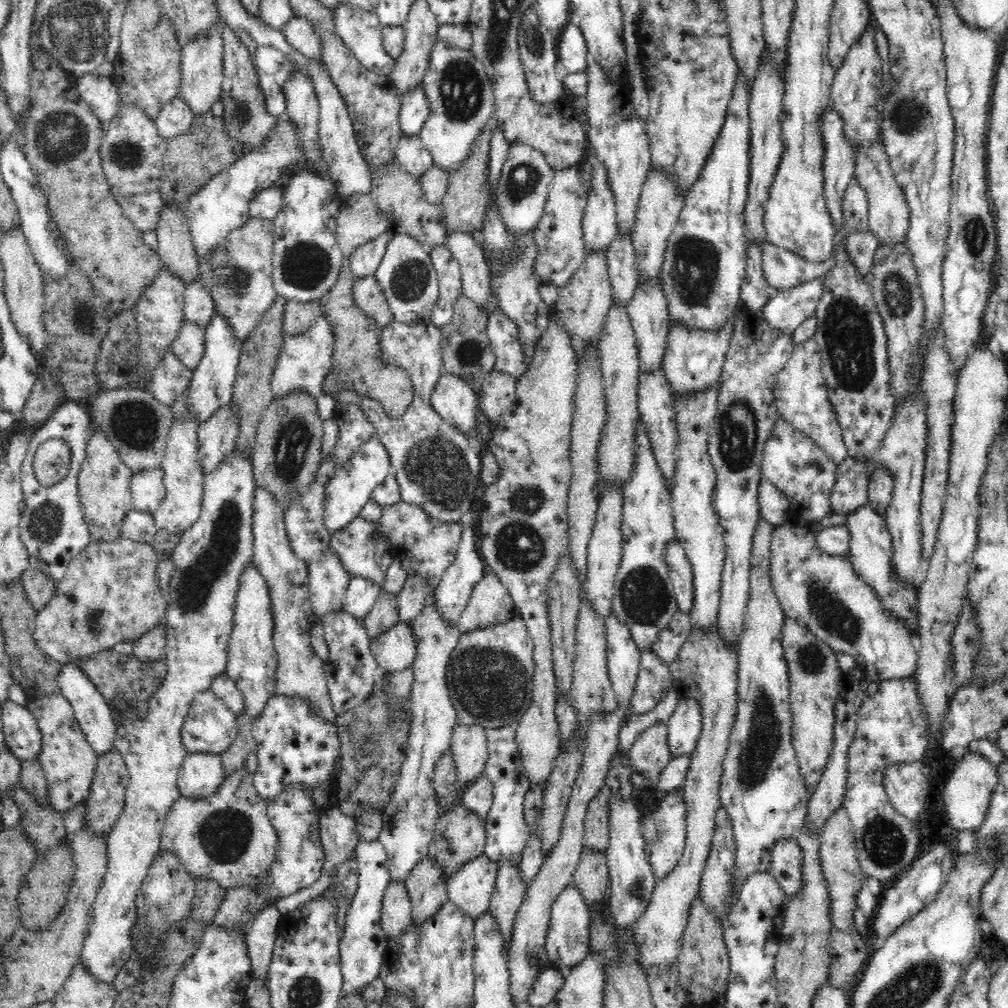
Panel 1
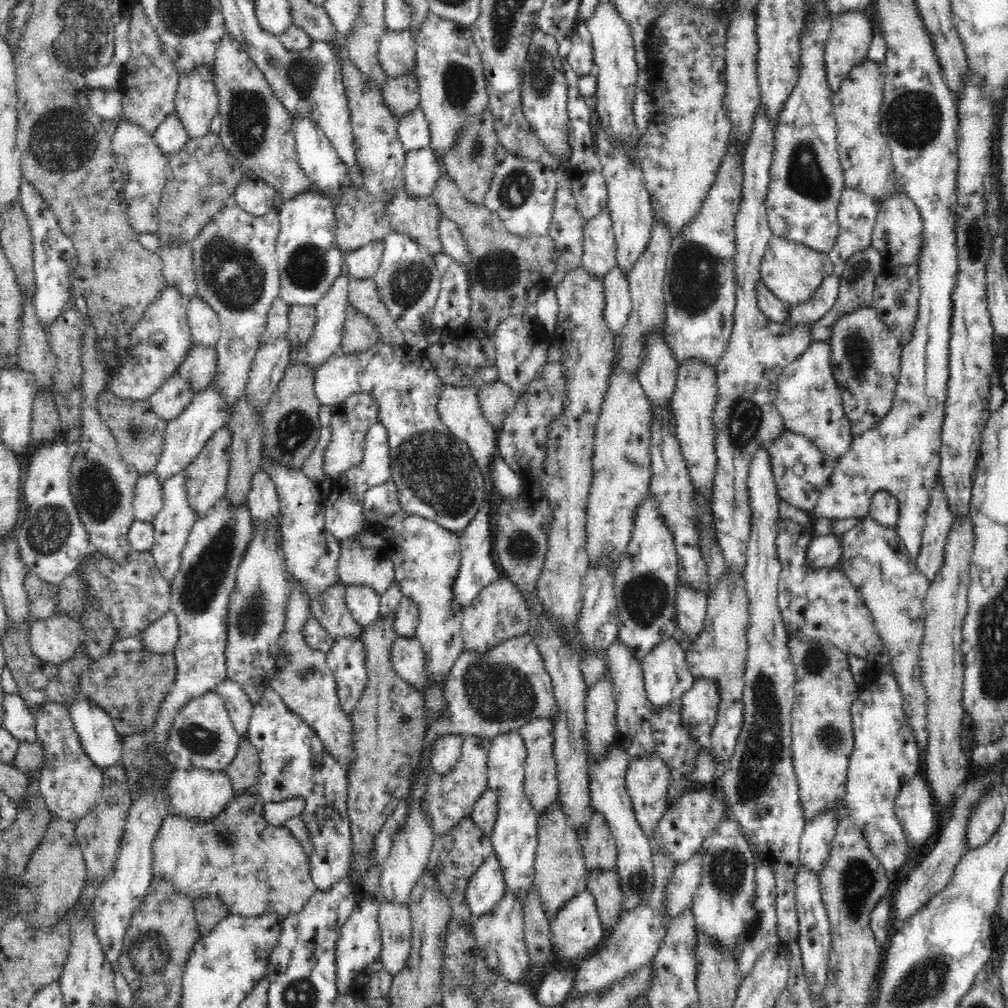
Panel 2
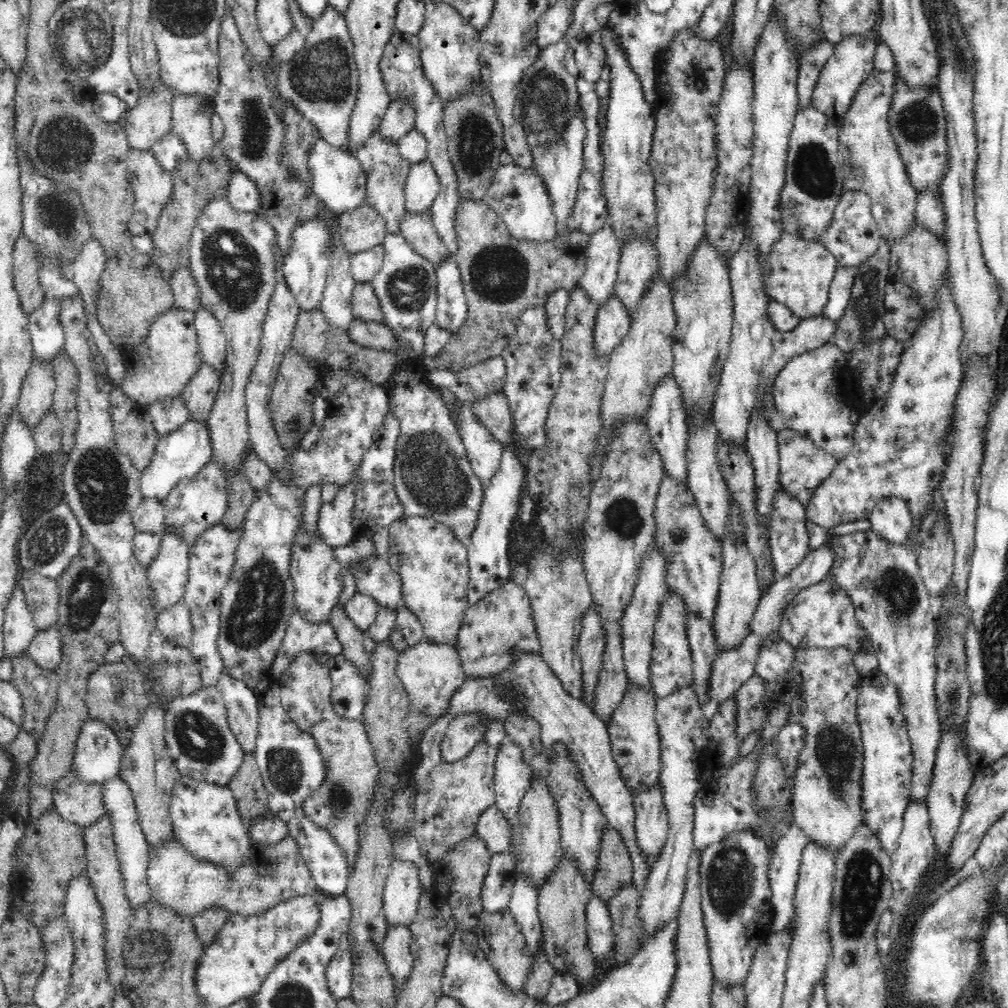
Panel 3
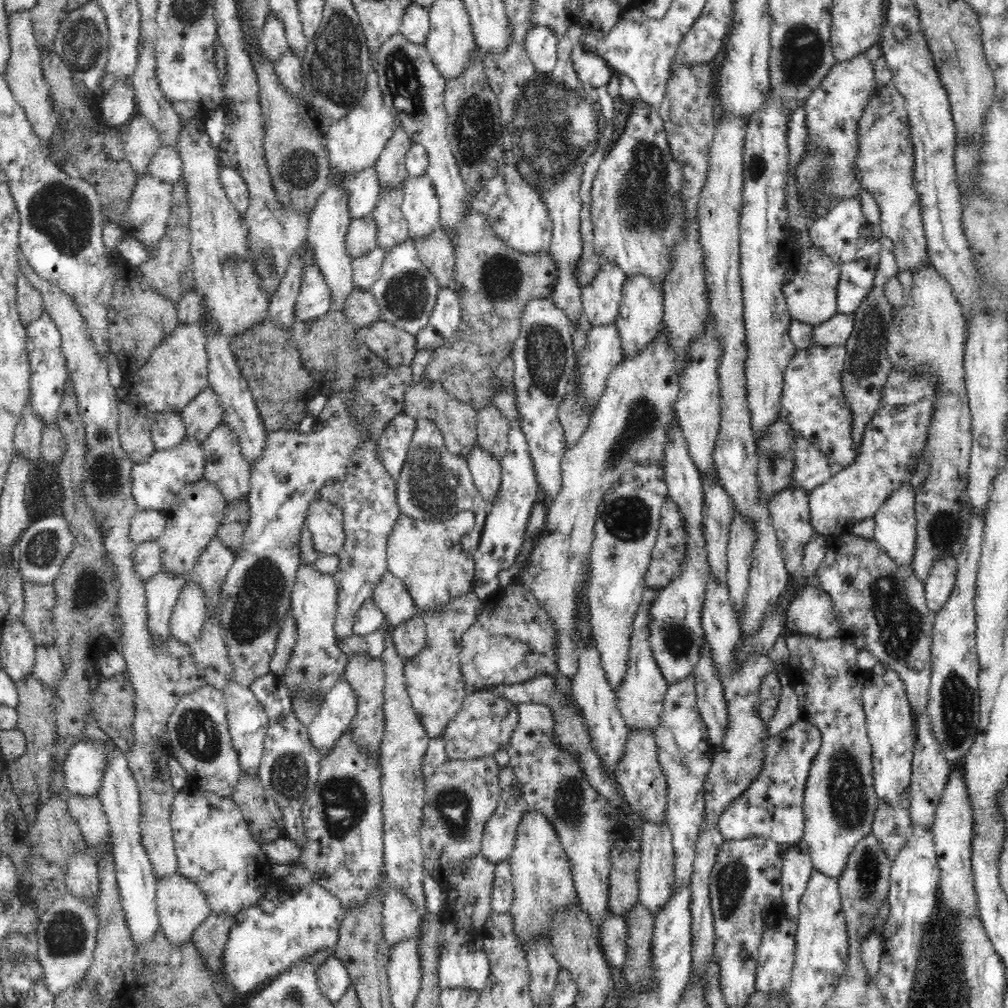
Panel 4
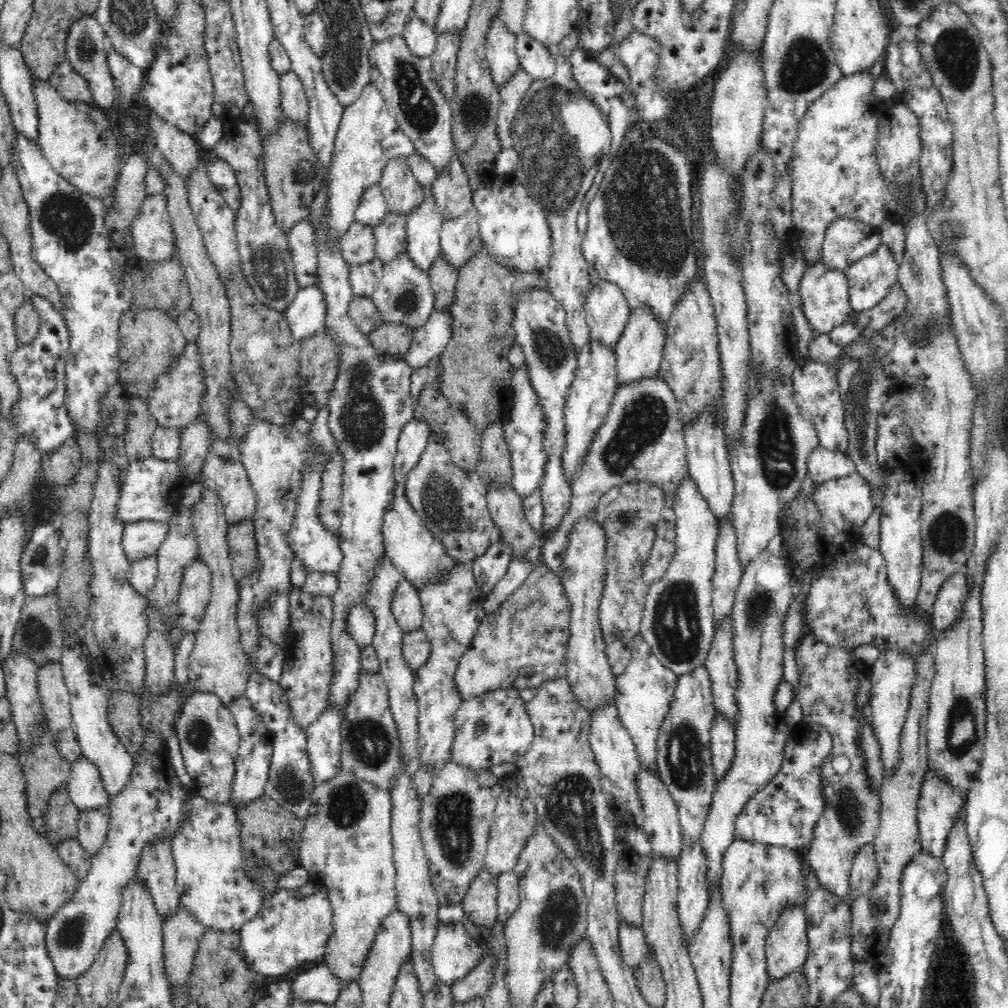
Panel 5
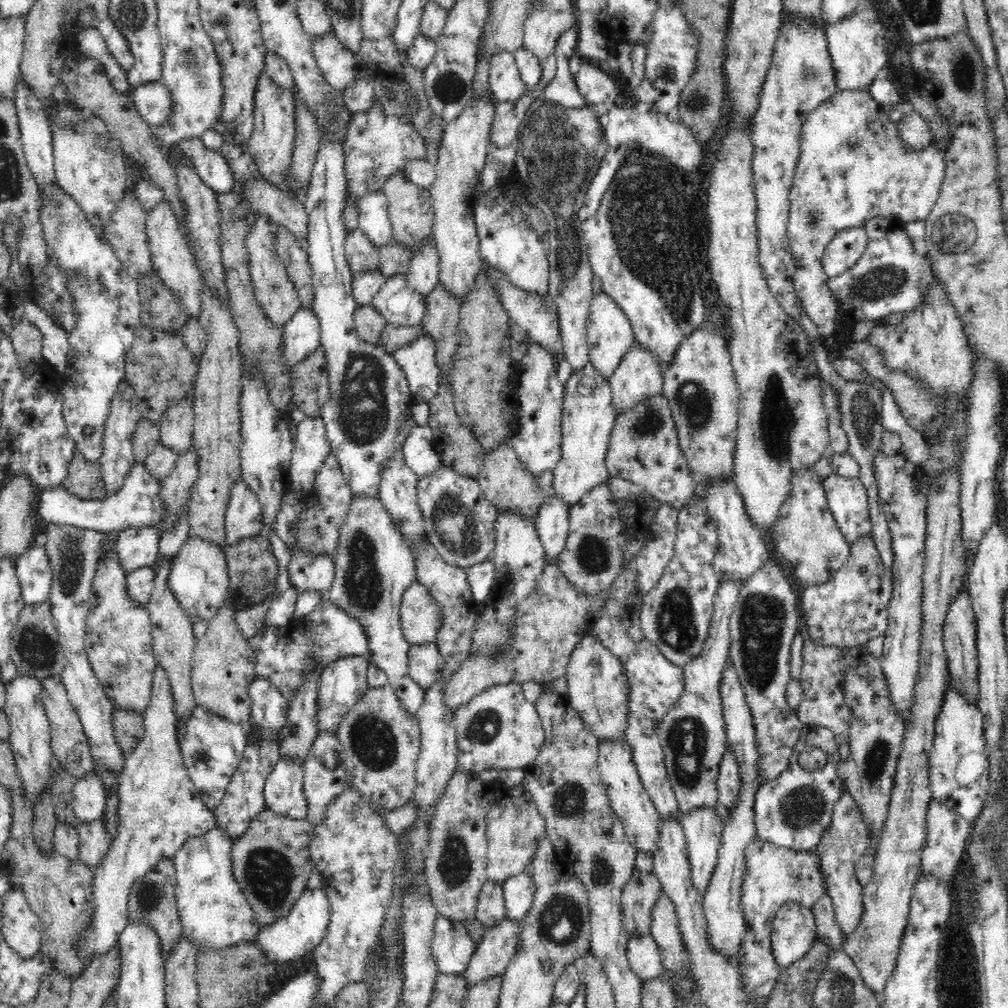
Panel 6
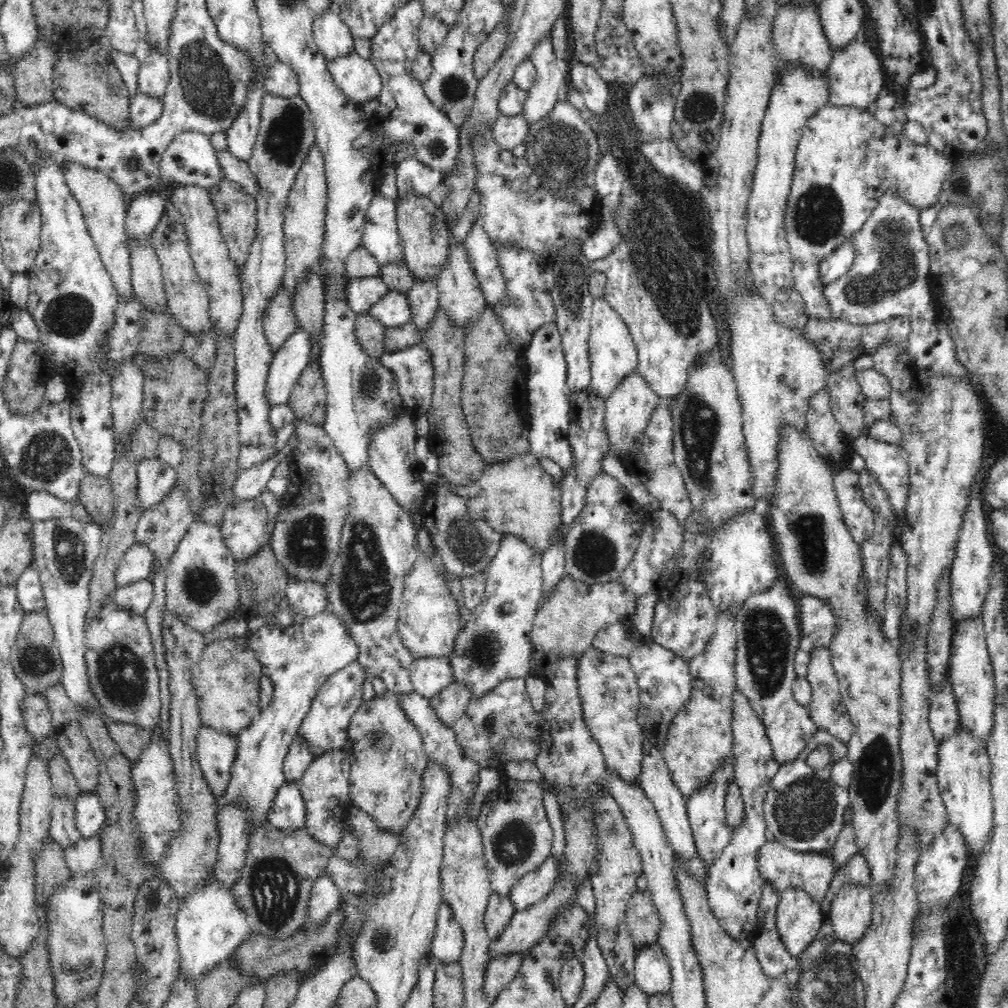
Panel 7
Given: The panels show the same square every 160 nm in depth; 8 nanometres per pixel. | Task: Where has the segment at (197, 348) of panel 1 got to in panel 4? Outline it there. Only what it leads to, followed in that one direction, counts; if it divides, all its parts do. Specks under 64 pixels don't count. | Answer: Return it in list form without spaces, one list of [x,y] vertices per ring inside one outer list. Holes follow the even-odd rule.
[[[210,385],[205,386],[180,412],[186,438],[196,438],[202,444],[220,426],[223,414],[220,397]]]

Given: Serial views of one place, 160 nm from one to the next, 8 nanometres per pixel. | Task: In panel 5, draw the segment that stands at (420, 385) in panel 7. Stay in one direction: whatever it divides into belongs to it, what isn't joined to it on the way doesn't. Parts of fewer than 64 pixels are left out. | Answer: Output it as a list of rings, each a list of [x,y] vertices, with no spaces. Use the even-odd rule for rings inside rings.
[[[434,309],[424,326],[415,328],[413,344],[404,360],[413,368],[424,368],[432,358],[438,358],[452,336],[452,313],[448,309]]]

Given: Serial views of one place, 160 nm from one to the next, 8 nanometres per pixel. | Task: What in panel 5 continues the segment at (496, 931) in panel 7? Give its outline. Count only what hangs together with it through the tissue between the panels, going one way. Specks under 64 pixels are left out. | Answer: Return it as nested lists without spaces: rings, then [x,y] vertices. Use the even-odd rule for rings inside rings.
[[[484,866],[461,900],[466,919],[480,929],[490,929],[497,922],[497,896],[497,877]]]

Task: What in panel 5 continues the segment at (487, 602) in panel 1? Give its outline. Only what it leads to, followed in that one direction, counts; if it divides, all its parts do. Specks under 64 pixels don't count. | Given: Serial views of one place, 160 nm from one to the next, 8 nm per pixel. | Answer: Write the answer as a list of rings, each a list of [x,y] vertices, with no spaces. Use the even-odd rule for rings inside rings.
[[[536,566],[535,570],[493,613],[486,613],[471,638],[455,672],[454,682],[462,700],[499,688],[538,688],[543,682],[566,677],[565,663],[571,606],[566,596],[561,577],[554,575],[548,567]]]

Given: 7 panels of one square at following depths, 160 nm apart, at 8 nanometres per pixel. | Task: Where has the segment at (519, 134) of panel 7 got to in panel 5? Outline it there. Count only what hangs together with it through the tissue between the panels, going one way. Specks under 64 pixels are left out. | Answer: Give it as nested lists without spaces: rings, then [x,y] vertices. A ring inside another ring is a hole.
[[[520,66],[517,68],[517,72],[510,77],[510,80],[504,86],[499,87],[502,105],[499,108],[497,135],[502,149],[513,147],[512,122],[515,121],[519,104],[534,80],[535,78],[524,72]]]

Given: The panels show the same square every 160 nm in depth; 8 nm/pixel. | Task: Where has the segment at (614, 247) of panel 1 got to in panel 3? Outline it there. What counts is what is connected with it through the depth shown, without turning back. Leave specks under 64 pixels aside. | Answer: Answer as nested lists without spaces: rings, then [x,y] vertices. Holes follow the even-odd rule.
[[[615,293],[600,307],[596,315],[594,347],[598,355],[608,355],[620,344],[631,325],[628,309]]]

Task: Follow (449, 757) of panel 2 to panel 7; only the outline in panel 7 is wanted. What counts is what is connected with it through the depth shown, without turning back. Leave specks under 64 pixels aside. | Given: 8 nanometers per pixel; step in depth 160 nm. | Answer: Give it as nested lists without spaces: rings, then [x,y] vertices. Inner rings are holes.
[[[525,677],[502,681],[494,690],[473,698],[466,712],[452,727],[461,751],[479,768],[500,769],[506,762],[535,762],[540,753],[543,730],[541,712],[536,712],[525,685]]]

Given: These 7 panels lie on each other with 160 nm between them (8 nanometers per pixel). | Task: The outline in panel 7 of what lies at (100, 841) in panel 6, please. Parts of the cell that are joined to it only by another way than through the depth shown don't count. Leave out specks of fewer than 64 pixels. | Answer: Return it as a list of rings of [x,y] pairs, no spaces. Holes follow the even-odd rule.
[[[99,835],[83,838],[64,850],[64,859],[71,873],[92,874],[102,860]]]

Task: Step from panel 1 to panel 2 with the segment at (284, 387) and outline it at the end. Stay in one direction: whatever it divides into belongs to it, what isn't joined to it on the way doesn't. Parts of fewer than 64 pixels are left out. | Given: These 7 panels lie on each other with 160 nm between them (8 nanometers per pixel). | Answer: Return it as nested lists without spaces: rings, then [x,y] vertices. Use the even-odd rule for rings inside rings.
[[[346,271],[338,276],[332,286],[327,290],[324,298],[316,304],[317,319],[313,335],[302,346],[292,346],[289,366],[294,364],[305,364],[310,370],[315,371],[322,366],[330,356],[339,353],[343,341],[343,326],[345,319],[345,308],[349,304],[349,284]]]

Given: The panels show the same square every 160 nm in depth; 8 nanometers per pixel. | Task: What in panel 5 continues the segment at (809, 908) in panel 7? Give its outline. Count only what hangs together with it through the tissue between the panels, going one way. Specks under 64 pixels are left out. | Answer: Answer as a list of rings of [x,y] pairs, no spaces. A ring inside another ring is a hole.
[[[796,906],[784,910],[776,925],[770,929],[765,944],[768,981],[770,983],[786,979],[794,971],[803,969],[803,964],[808,958],[808,952],[810,952],[810,943],[808,943],[808,935],[806,935],[806,922],[808,919],[806,919],[803,908]]]

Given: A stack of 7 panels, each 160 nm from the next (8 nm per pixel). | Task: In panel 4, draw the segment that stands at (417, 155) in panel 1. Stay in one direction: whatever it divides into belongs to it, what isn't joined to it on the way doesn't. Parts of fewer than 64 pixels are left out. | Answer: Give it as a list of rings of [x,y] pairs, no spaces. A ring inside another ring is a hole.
[[[424,173],[405,180],[401,211],[409,224],[409,237],[428,236],[442,229],[439,223],[439,198],[432,179]]]

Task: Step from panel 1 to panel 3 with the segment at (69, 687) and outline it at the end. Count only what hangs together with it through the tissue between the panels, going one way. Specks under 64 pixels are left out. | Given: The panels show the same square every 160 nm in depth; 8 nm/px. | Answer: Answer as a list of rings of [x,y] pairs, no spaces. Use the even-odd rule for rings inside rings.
[[[88,719],[81,726],[73,764],[82,781],[101,785],[119,776],[124,745],[110,725]]]

